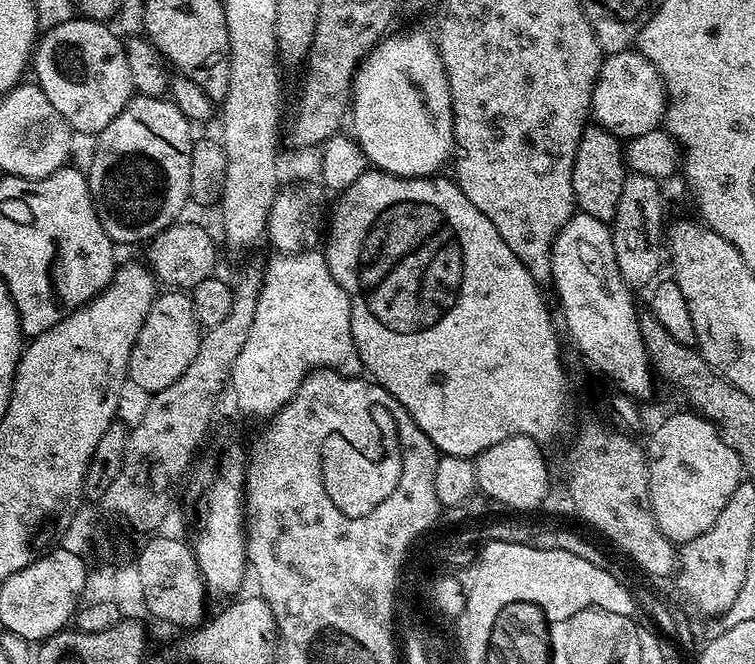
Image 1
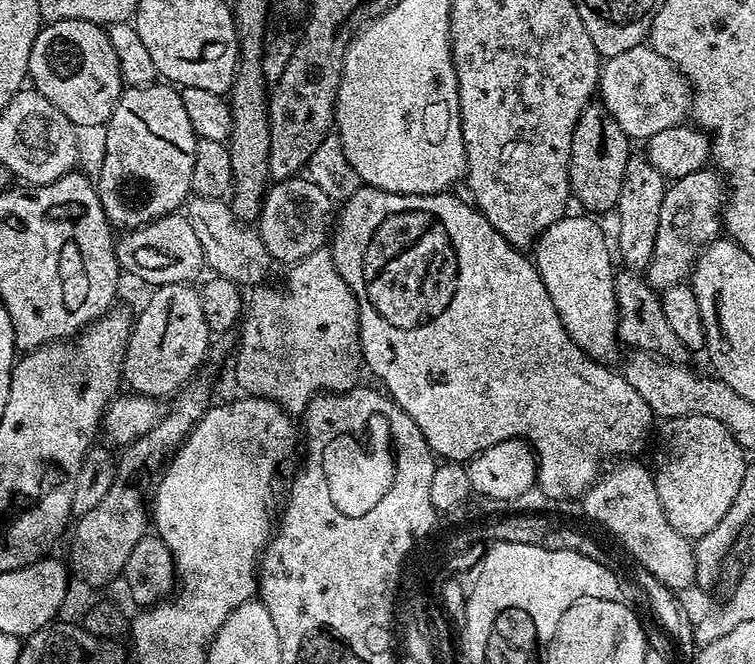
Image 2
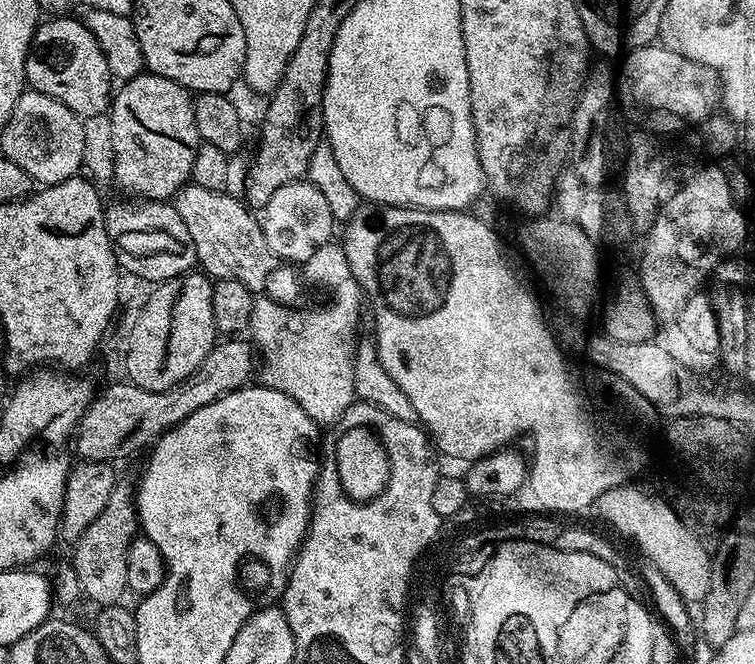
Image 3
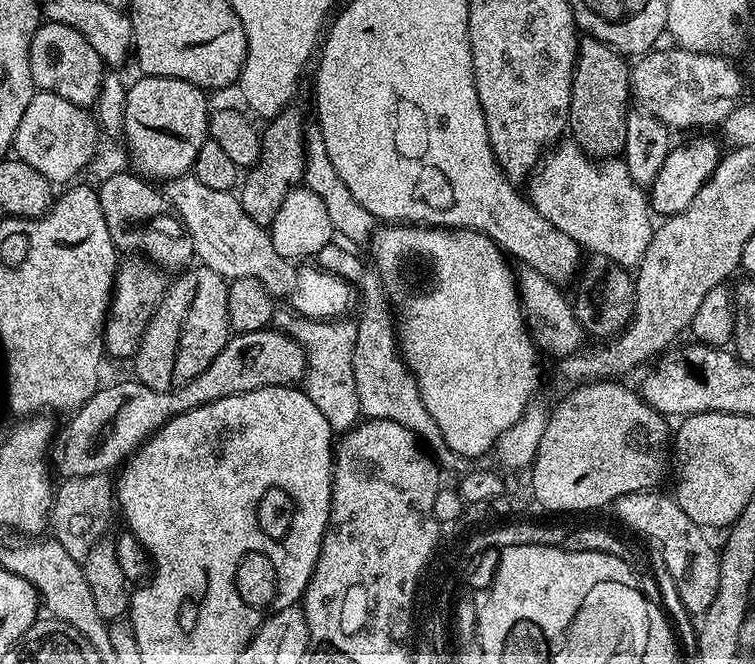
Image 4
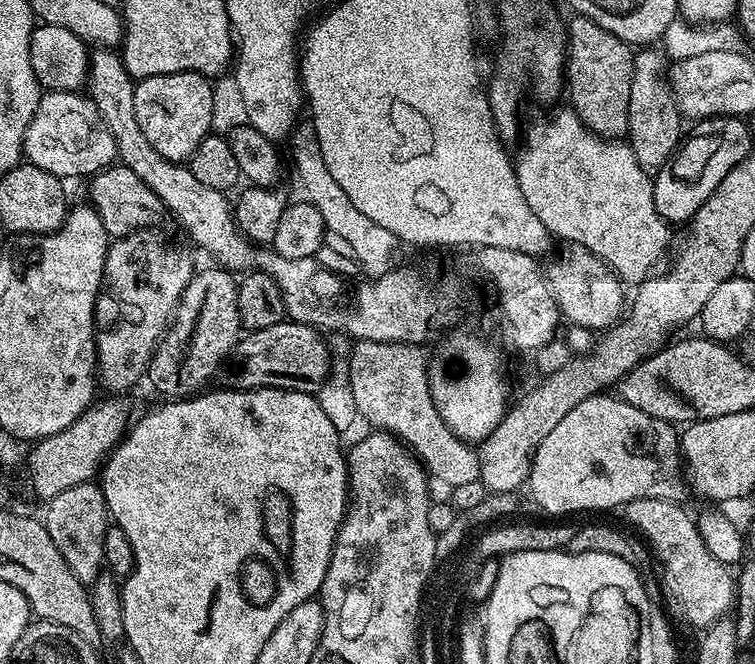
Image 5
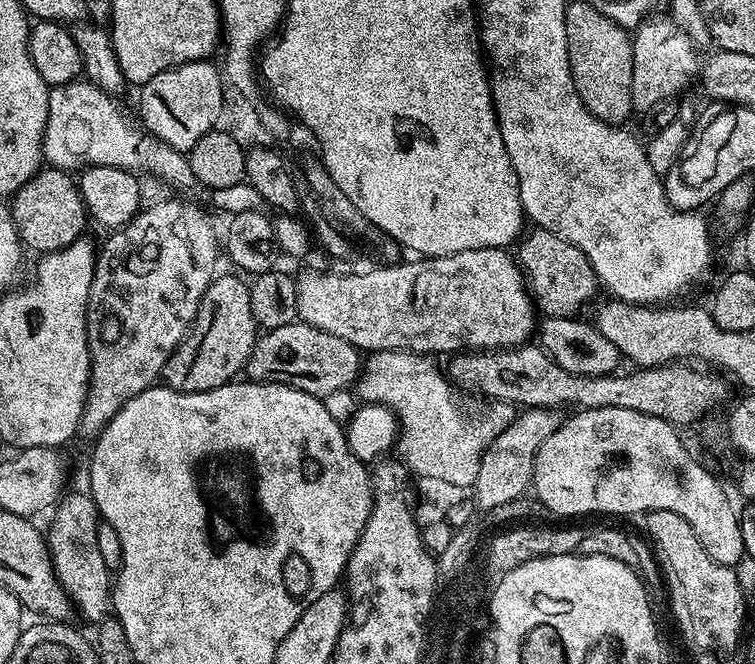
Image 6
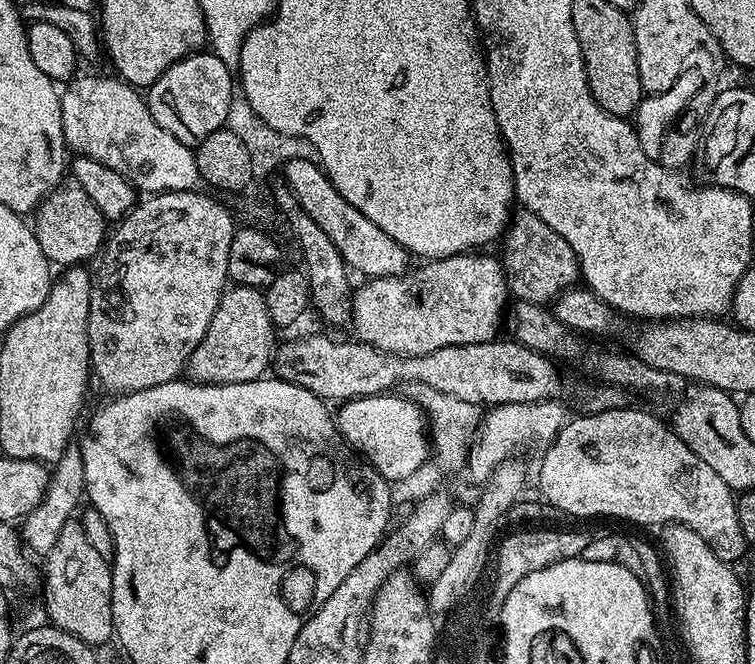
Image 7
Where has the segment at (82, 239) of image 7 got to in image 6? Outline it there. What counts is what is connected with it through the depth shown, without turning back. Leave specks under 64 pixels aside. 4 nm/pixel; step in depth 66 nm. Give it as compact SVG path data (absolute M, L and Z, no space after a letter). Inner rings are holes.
M45 167L11 197L10 207L17 234L36 254L61 252L85 235L84 227L90 224L89 212L85 208L80 185L72 176L71 171L63 168Z

